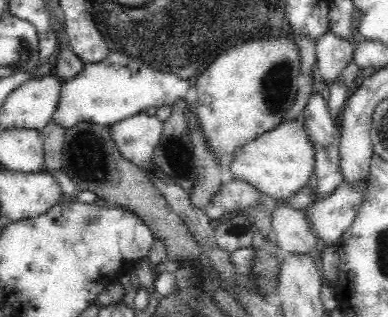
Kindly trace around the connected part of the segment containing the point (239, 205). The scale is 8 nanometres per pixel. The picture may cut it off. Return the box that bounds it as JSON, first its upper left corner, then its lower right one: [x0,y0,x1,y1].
[204,179,265,223]

